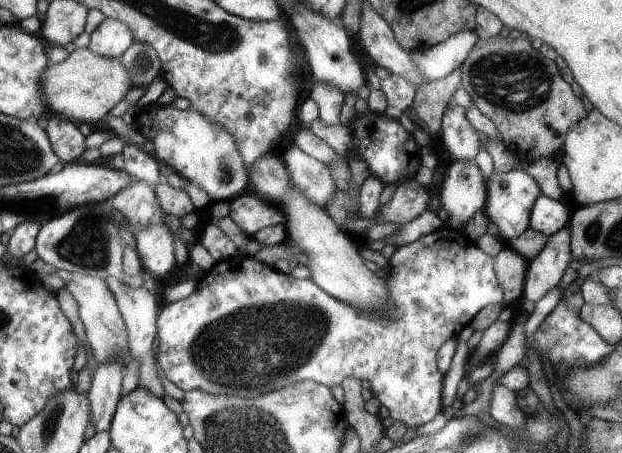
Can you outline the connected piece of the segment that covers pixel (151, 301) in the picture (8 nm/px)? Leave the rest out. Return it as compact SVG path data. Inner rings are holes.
M110 276L103 279L106 285L109 285L110 291L117 298L118 307L121 309L122 316L127 324L128 341L130 342L130 358L141 360L138 374L138 387L148 388L153 394L163 398L166 394L163 384L157 374L155 358L153 358L153 340L157 334L156 320L160 313L161 305L158 304L157 298L143 287L129 287L121 281L120 278Z

